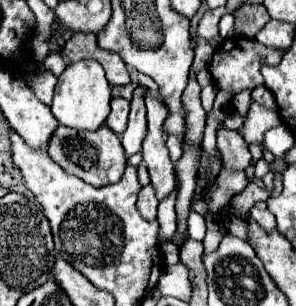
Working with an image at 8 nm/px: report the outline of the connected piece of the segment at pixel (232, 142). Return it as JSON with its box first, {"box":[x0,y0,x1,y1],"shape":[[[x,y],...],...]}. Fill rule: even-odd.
{"box":[218,126,252,170],"shape":[[[226,126],[218,128],[218,150],[222,154],[222,164],[228,170],[246,170],[246,166],[252,160],[248,144],[240,136],[240,132],[230,130]]]}

